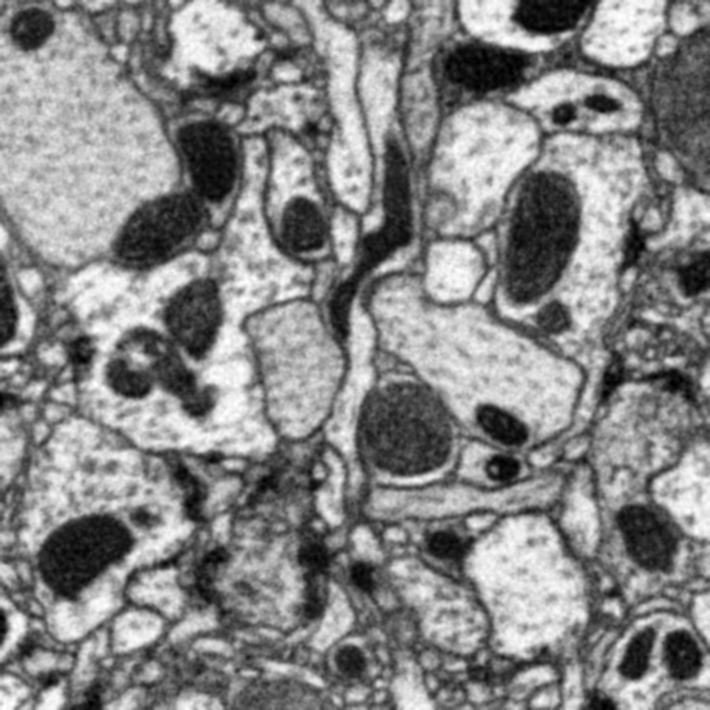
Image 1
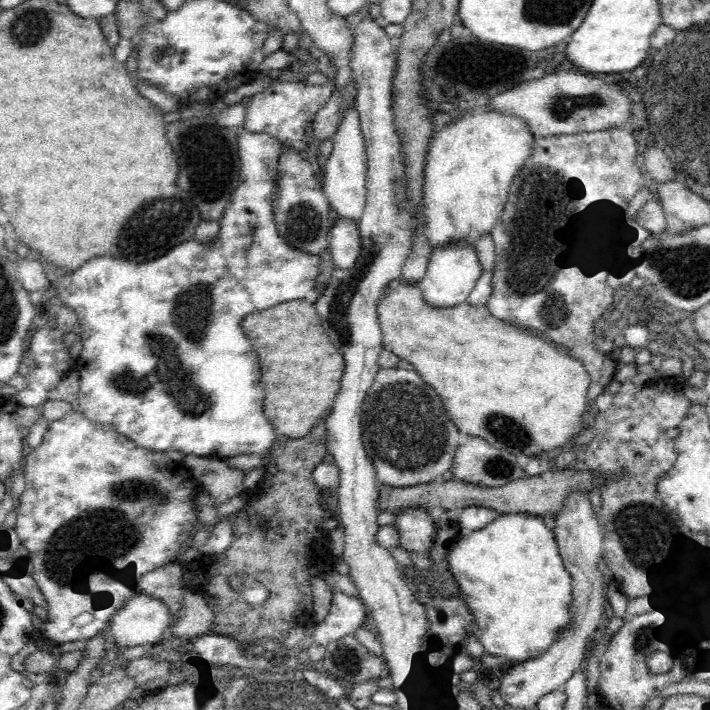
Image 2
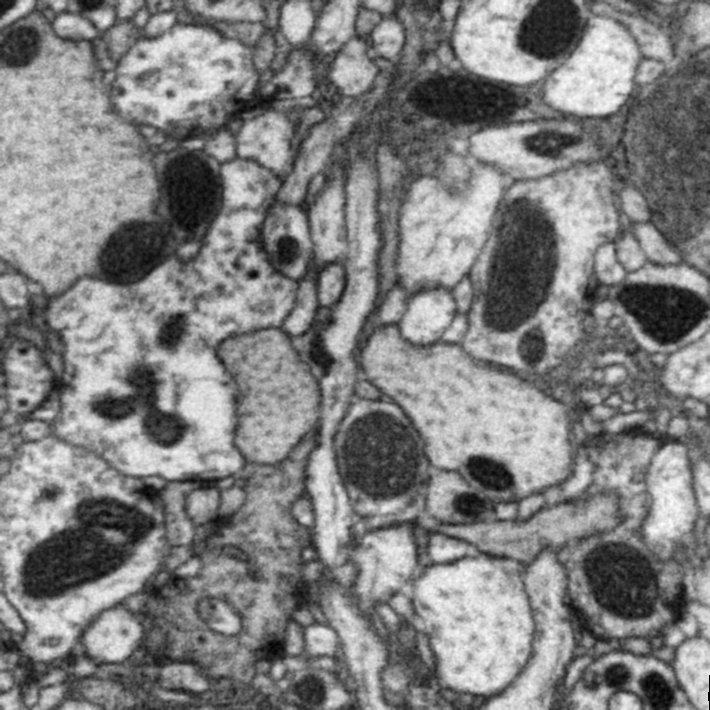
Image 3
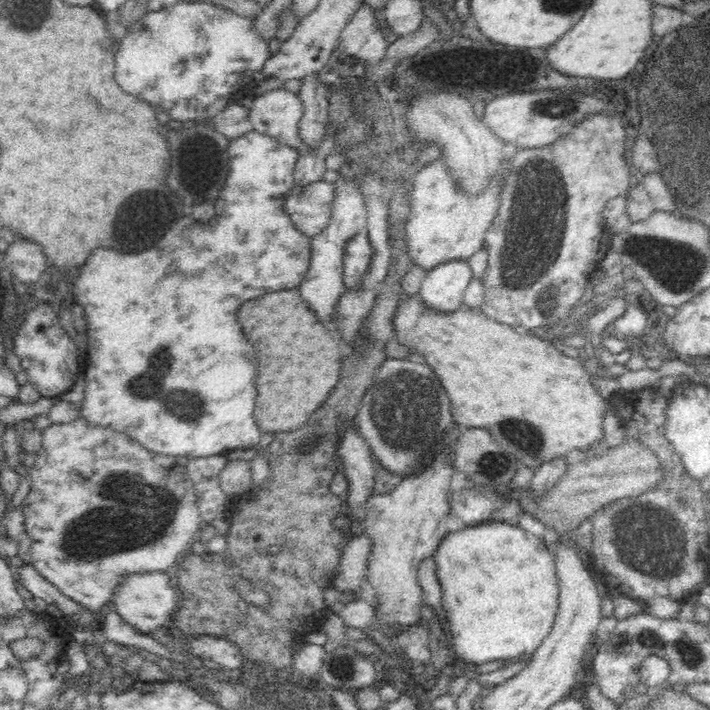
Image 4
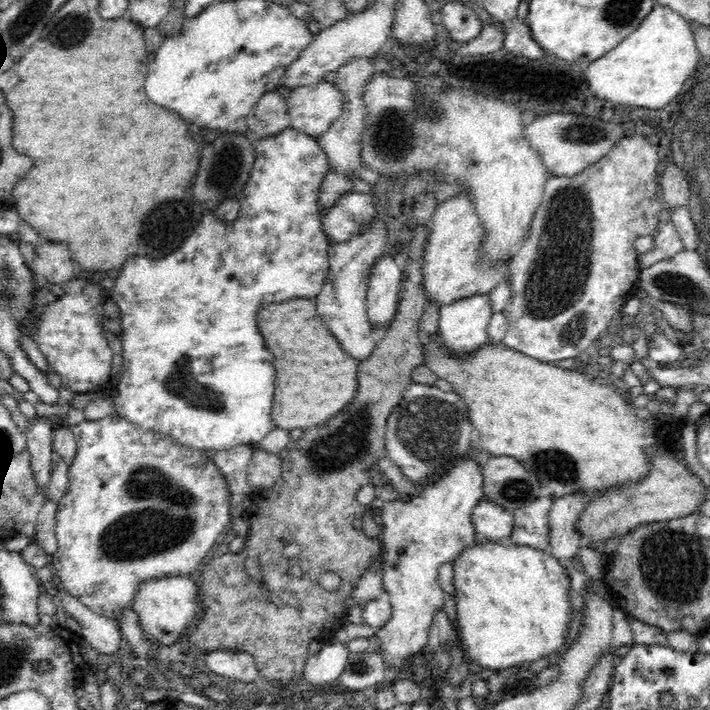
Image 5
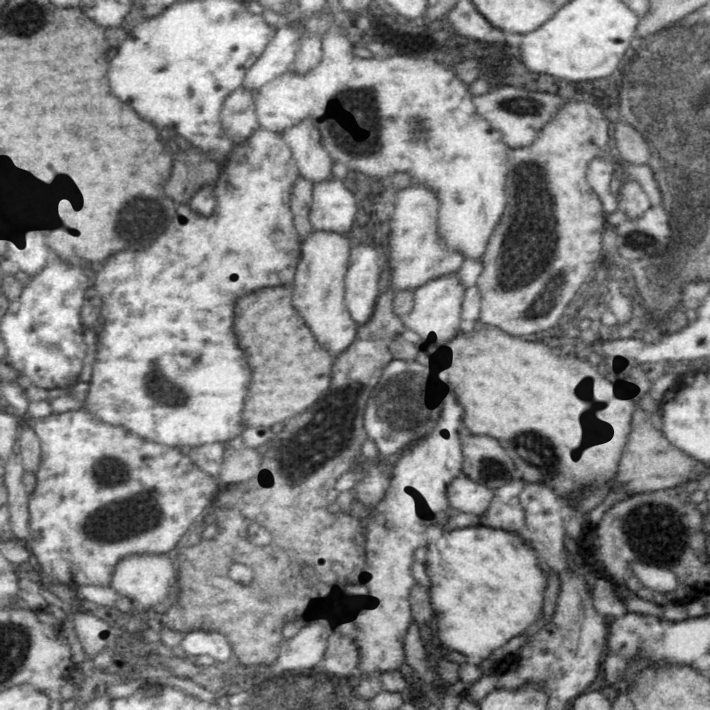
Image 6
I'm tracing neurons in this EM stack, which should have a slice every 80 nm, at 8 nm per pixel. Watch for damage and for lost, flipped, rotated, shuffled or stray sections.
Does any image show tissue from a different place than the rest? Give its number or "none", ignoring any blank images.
none

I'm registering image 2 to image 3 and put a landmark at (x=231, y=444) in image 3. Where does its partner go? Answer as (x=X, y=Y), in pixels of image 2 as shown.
(x=255, y=415)

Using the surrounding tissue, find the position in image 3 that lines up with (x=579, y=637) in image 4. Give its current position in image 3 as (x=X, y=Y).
(x=551, y=670)

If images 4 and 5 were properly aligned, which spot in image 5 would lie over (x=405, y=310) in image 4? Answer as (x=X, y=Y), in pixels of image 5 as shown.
(x=426, y=336)

